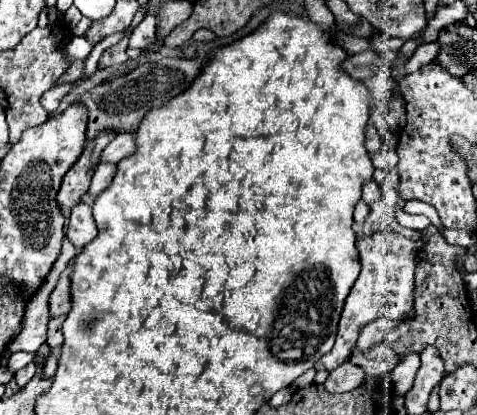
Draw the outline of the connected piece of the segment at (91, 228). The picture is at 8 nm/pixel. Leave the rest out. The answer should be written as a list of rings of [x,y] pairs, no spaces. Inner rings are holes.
[[[79,203],[71,211],[69,219],[69,229],[67,229],[67,239],[81,251],[87,243],[91,243],[99,235],[95,219],[91,215],[91,207],[85,203]]]

